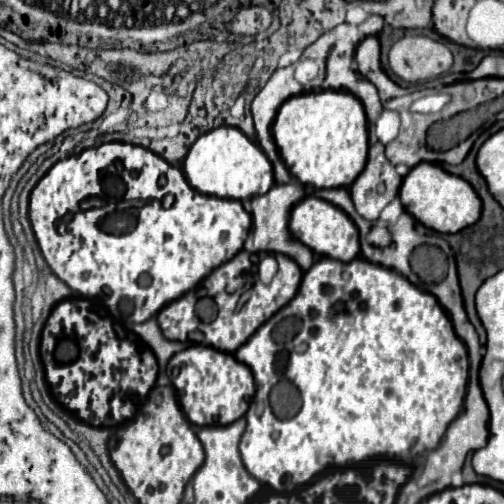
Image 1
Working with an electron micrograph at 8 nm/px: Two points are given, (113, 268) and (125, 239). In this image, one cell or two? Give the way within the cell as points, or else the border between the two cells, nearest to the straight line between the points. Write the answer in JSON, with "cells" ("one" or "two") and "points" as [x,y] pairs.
{"cells":"one","points":[[117,264],[127,254]]}

